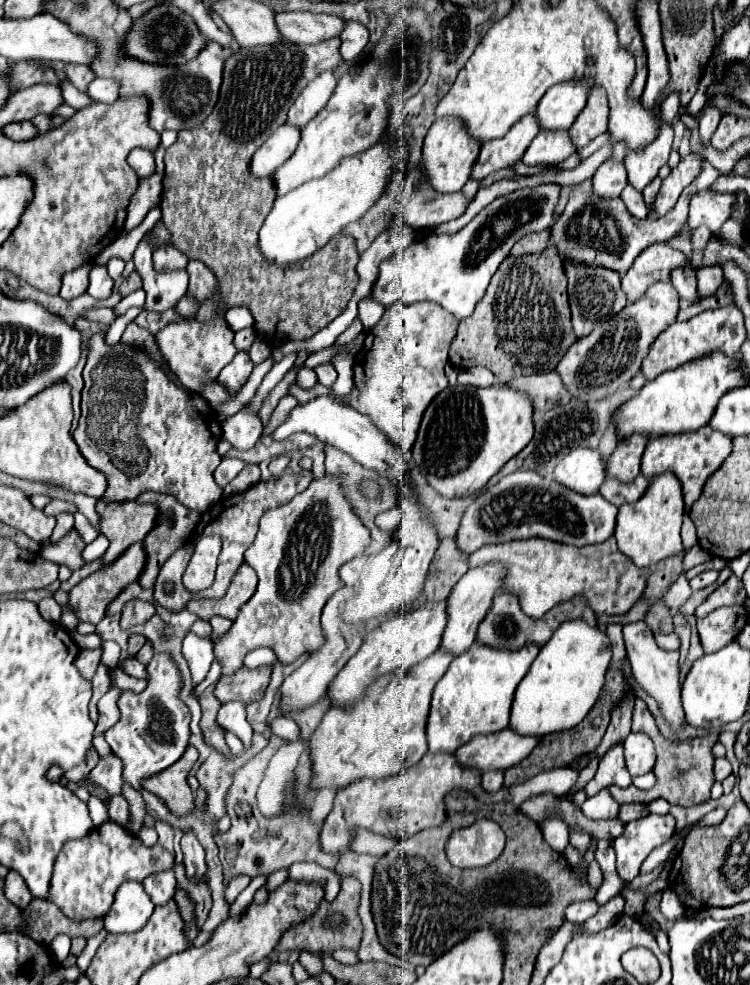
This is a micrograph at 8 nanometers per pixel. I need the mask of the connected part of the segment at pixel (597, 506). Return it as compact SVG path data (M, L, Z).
M514 471L502 477L496 485L478 493L474 503L464 511L460 529L456 533L456 547L470 555L484 545L506 543L514 539L542 537L576 547L606 541L614 533L618 509L608 505L604 497L580 495L550 477L534 471Z

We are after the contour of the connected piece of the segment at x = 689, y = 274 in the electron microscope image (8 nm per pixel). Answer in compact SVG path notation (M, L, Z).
M690 265L672 269L670 281L672 281L672 285L676 287L676 291L680 293L682 299L686 299L688 303L698 301L698 295L696 295L696 271Z

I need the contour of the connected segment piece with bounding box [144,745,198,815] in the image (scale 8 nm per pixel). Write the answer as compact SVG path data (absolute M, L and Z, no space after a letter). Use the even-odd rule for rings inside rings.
M190 745L188 753L184 753L184 757L176 761L172 769L166 769L164 773L160 773L160 777L150 777L148 781L144 781L148 791L156 795L160 801L164 801L164 805L176 815L186 815L194 807L194 791L190 789L186 777L196 759L198 753Z

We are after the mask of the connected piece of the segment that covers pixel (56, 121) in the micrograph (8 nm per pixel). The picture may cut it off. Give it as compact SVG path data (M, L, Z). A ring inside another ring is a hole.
M36 115L36 117L32 119L32 123L38 127L38 135L44 135L44 133L48 133L50 129L60 127L62 123L66 123L66 119L60 119L60 117L50 117L50 115Z

